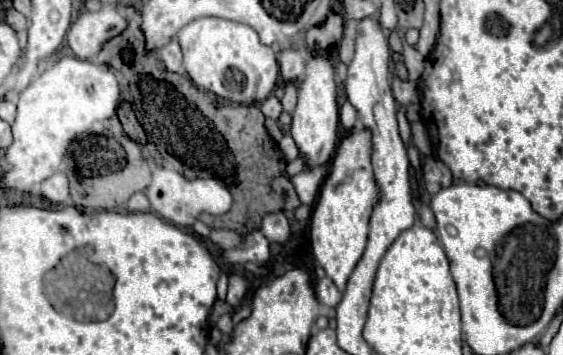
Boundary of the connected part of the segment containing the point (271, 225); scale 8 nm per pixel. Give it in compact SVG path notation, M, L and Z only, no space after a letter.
M278 211L278 213L268 213L268 215L262 219L260 231L264 233L266 239L284 243L284 241L290 237L290 223L288 223L286 215L280 213L280 211Z

